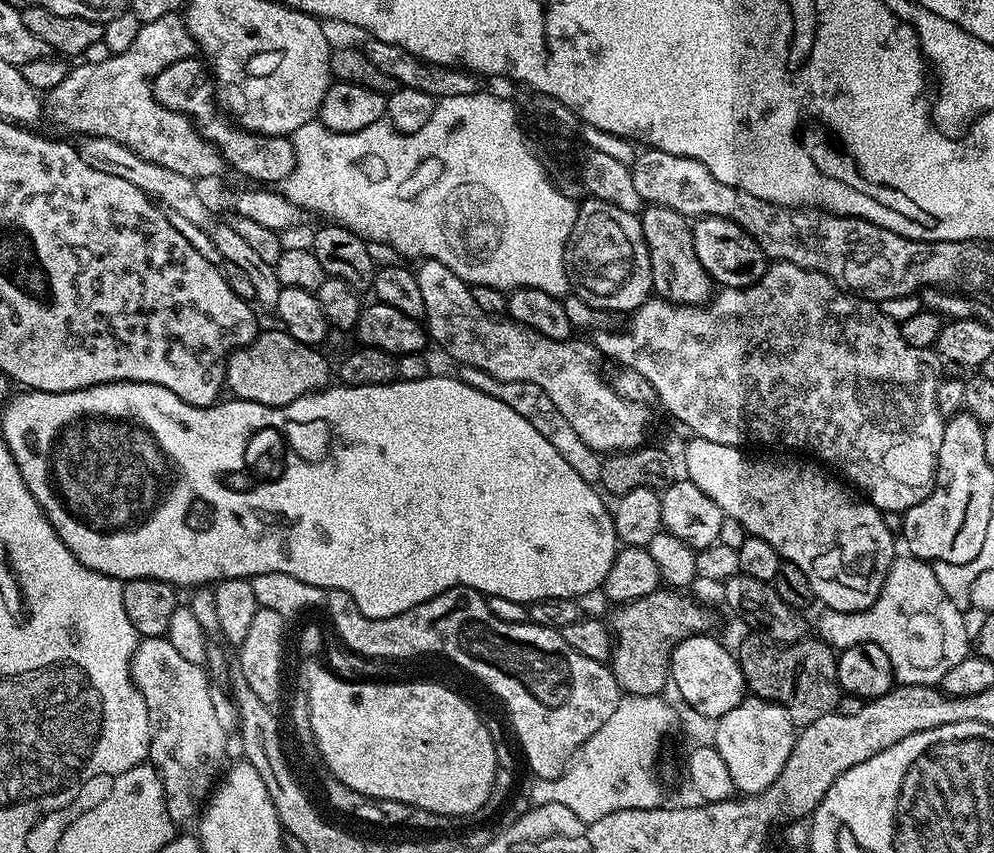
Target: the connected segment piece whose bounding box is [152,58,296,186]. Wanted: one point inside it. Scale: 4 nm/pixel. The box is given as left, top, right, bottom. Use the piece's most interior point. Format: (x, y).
(188, 87)

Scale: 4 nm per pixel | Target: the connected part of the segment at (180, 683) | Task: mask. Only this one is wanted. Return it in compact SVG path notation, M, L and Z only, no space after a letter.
M146 636L132 655L132 680L148 707L152 731L148 755L160 774L166 810L173 825L195 821L221 775L220 767L225 767L230 739L210 702L213 685L208 684L209 673L199 664L186 662L164 636Z

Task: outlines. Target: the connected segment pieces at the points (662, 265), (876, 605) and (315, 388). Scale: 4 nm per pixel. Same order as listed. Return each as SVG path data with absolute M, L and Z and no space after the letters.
M648 204L639 213L644 241L650 254L652 291L661 300L672 304L707 304L714 292L714 281L706 274L698 254L694 254L692 224L689 217L661 204Z
M907 554L897 555L884 579L882 590L875 602L861 612L839 612L824 608L821 616L814 620L814 632L834 650L843 650L855 644L882 646L892 663L893 677L901 684L939 685L951 668L958 666L970 655L970 628L964 625L961 605L950 602L946 590L934 578L934 570L927 560Z
M261 331L250 343L235 348L224 363L224 382L235 399L281 408L311 392L319 392L329 383L328 360L319 347L303 344L289 332Z

